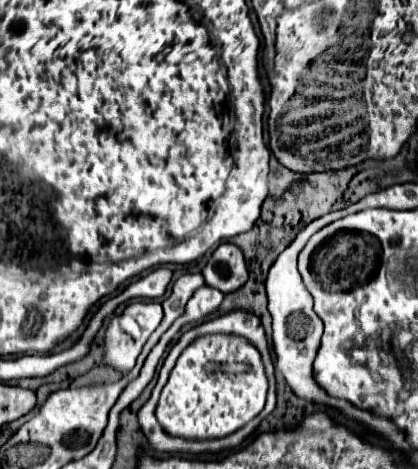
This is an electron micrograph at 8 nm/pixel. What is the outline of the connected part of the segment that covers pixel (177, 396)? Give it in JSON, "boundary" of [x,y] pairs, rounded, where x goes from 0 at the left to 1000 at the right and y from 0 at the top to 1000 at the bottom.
{"boundary":[[[495,714],[462,727],[423,765],[385,834],[371,889],[409,932],[495,940],[543,932],[615,889],[634,864],[639,804],[620,748],[577,719]]]}

